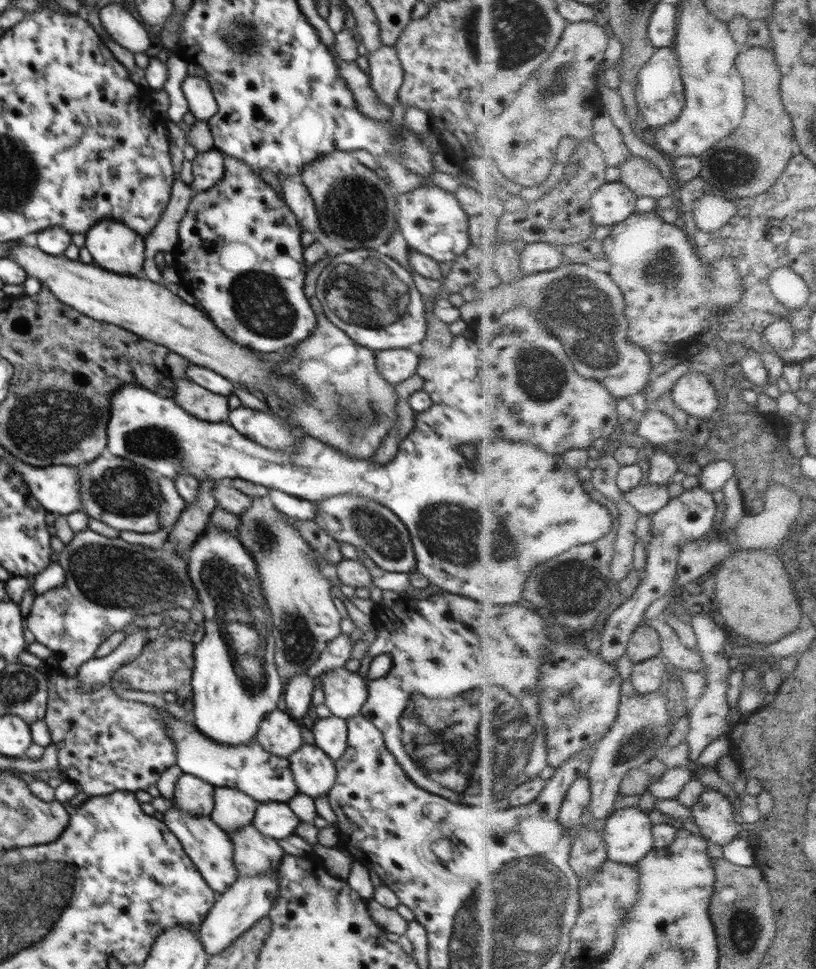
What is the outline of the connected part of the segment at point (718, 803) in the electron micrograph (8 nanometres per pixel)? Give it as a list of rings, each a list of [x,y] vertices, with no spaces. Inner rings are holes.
[[[712,786],[707,788],[707,791],[704,791],[701,795],[699,802],[693,806],[693,812],[696,823],[701,828],[704,836],[720,846],[728,845],[728,843],[740,838],[738,834],[740,834],[741,824],[736,822],[736,818],[734,818],[735,806],[721,789],[712,788]]]

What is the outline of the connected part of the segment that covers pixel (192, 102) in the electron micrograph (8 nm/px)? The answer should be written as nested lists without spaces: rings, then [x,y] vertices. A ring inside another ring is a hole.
[[[188,75],[182,82],[181,89],[186,97],[189,112],[198,121],[208,121],[210,117],[216,114],[218,110],[217,102],[206,79]]]

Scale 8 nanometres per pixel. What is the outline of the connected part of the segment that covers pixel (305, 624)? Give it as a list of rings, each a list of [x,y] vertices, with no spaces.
[[[268,496],[252,497],[252,505],[238,517],[242,522],[237,529],[238,541],[244,544],[244,548],[248,548],[252,560],[258,566],[260,586],[262,586],[264,598],[268,602],[268,608],[271,610],[272,624],[274,624],[276,668],[283,677],[288,678],[306,673],[318,661],[318,657],[326,649],[326,645],[341,634],[340,620],[342,617],[332,600],[330,579],[316,561],[318,553],[300,536],[298,527],[290,522],[284,513],[280,513]]]

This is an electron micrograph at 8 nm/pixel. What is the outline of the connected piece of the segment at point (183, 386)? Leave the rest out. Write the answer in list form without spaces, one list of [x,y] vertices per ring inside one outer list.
[[[176,378],[173,381],[176,387],[174,400],[182,409],[200,420],[227,422],[230,414],[228,398],[213,394],[186,378]]]

